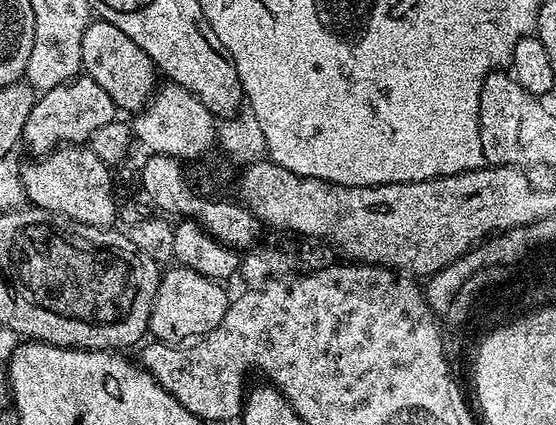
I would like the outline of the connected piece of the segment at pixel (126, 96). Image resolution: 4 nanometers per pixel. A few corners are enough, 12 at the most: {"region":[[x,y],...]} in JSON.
{"region":[[118,26],[82,34],[83,75],[135,114],[158,69]]}

